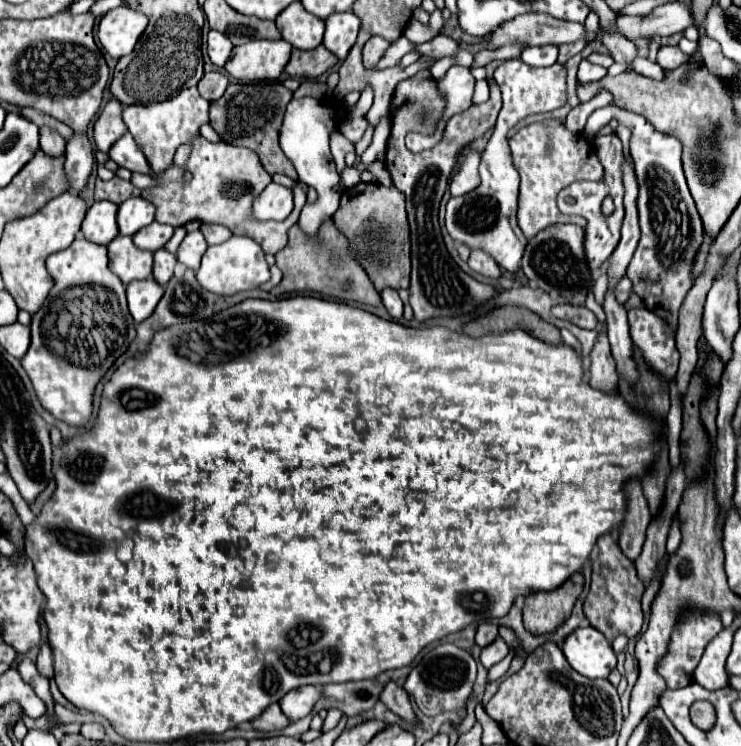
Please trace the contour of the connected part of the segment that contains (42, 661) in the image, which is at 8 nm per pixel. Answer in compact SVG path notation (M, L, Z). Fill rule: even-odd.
M46 644L40 646L40 654L38 654L36 666L38 666L38 672L40 672L42 676L46 676L46 678L52 678L52 676L54 676L54 668L52 668L52 650L50 650L50 646L46 646Z

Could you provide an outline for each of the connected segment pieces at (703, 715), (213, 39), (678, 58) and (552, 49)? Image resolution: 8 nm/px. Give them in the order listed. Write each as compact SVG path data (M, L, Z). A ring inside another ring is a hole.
M696 700L692 706L690 706L690 720L702 728L702 730L710 730L714 726L714 720L716 720L716 712L714 712L714 706L708 702L708 700Z
M216 30L208 32L208 56L210 56L212 64L222 68L226 64L226 60L230 58L232 48L234 48L232 42L222 32L216 32Z
M662 46L658 50L658 66L664 70L664 72L670 72L670 70L676 70L678 66L686 64L688 62L688 54L684 54L678 46Z
M550 45L542 47L525 47L522 52L522 60L528 66L552 66L558 58L558 46Z

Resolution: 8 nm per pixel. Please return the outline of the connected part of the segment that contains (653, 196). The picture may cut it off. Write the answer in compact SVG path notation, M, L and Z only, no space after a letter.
M616 106L594 110L586 122L584 132L594 136L602 128L602 124L606 124L606 116L610 116L610 120L618 120L618 124L622 126L628 126L632 132L630 154L634 158L636 178L640 186L638 216L642 236L628 264L626 276L632 280L632 290L644 300L646 308L658 314L676 330L678 308L682 306L682 300L690 290L690 284L694 282L690 276L692 260L704 240L702 220L682 172L682 144L678 138L658 132L646 118Z

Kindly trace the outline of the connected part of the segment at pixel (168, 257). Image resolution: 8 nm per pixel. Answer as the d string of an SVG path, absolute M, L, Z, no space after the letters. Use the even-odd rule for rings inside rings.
M160 248L160 250L154 252L154 280L158 284L164 286L172 278L174 266L176 266L176 256L174 254L170 254L164 248Z

